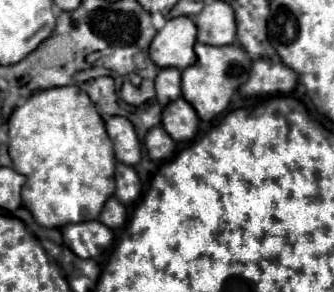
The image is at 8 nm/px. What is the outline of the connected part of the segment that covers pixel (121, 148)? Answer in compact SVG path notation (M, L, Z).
M111 116L107 122L107 134L115 146L115 158L123 164L135 166L141 160L141 144L133 124L123 116Z

